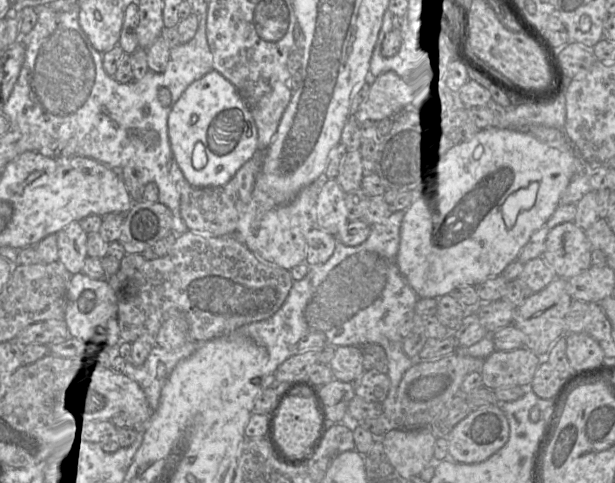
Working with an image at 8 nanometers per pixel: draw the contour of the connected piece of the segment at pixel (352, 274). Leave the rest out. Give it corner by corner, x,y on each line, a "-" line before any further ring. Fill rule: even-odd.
396,211
394,213
391,213
388,217
386,217
384,220
382,220
379,223
376,223
371,226
370,233
368,238
361,244
356,246
347,246
343,243
337,241
335,250
331,257
323,264
317,264
317,265
309,265
309,271
306,274
306,276
298,281
293,280
293,285
290,289
290,292
283,303
283,305
279,308
278,311
276,311
271,317
268,319
258,321
258,322
252,322
251,324
245,325
238,330
236,330
237,334
242,334
254,342
256,342
258,345
264,347
268,352
268,362
264,366
264,387
267,386
268,382
274,378
274,375
278,369
278,367
289,357
300,354
306,350
313,350
313,349
323,349
326,347
339,347
339,346
362,346
365,344
378,344
383,347
385,350
386,356
387,356
387,362
388,362
388,372
387,375
390,379
390,387
389,392
387,394
386,399
383,401
383,413
382,413
382,421
383,426
385,428
385,431
388,432
393,429
393,410
396,400
396,394
398,390
398,386
401,382
402,377
404,376
405,372
413,365
415,364
415,361
418,359
412,359
408,357
404,351
403,351
403,341
404,339
400,335
400,326
403,323
403,321
406,319
406,317
414,312
414,307
416,302
418,301
418,296
414,292
414,290
409,286
409,284
406,282
405,278
402,276
402,274
399,271
398,265
397,265
397,254
399,250
400,245
400,228
401,223
404,217
405,211

